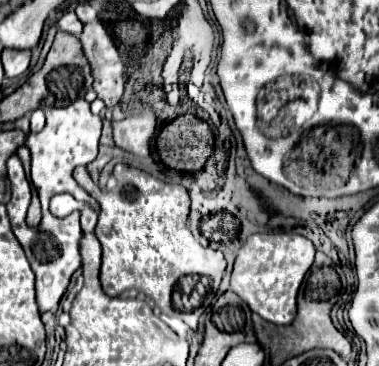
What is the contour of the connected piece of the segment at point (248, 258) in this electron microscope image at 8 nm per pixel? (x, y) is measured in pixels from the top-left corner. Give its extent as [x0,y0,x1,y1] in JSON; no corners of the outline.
[232,234,314,324]

